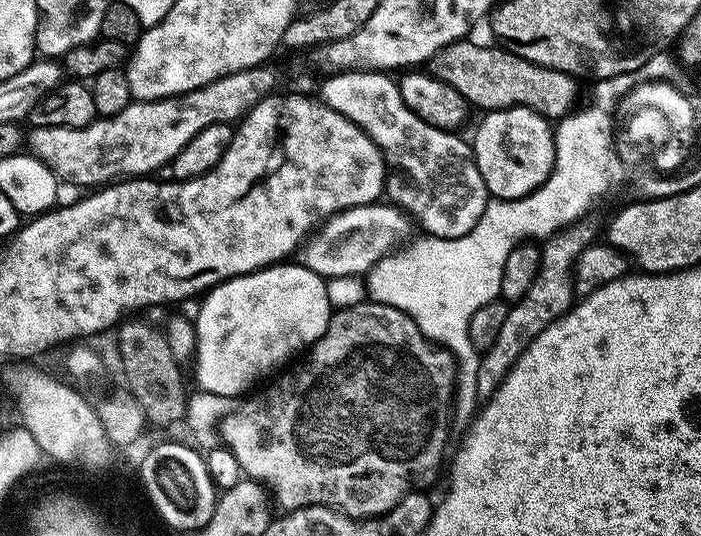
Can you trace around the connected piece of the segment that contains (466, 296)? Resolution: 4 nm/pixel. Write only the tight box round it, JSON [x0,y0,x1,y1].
[366,78,625,430]

